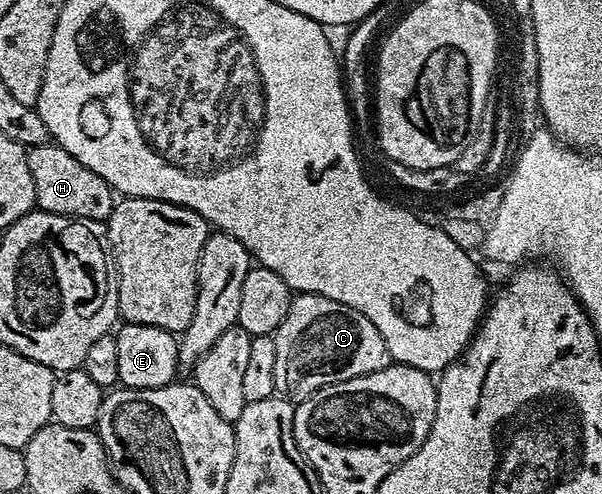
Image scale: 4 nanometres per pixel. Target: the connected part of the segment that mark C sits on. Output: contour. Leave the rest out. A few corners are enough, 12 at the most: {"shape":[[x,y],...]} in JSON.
{"shape":[[293,296],[274,336],[296,403],[390,361],[366,315]]}

